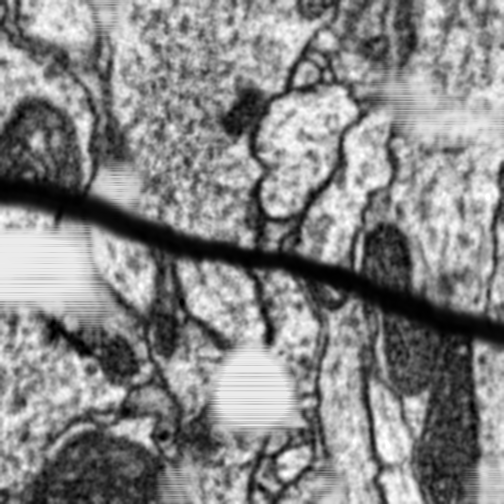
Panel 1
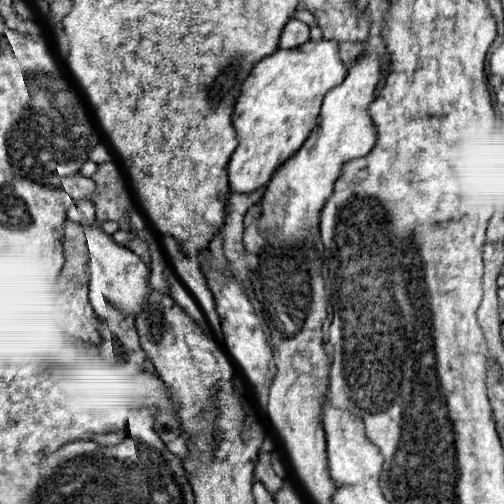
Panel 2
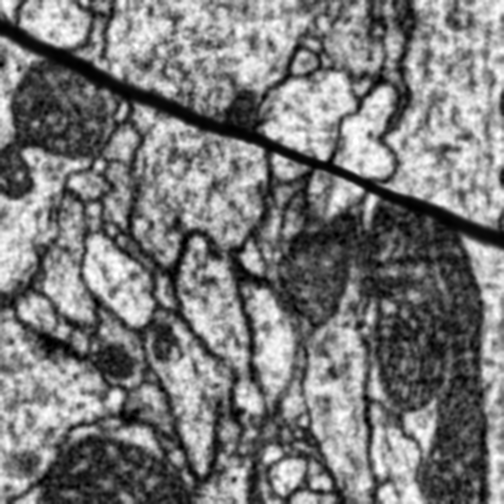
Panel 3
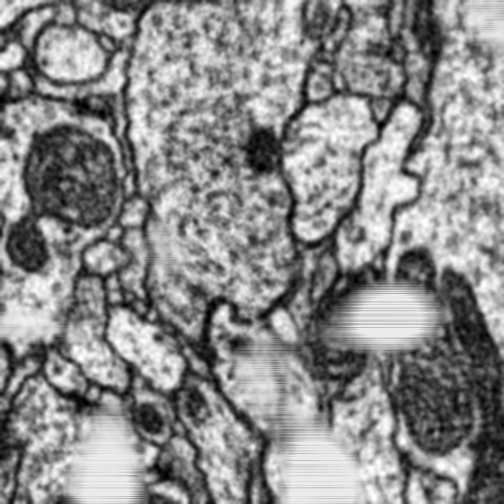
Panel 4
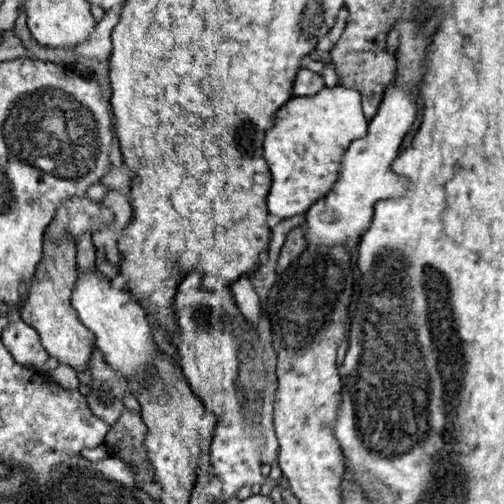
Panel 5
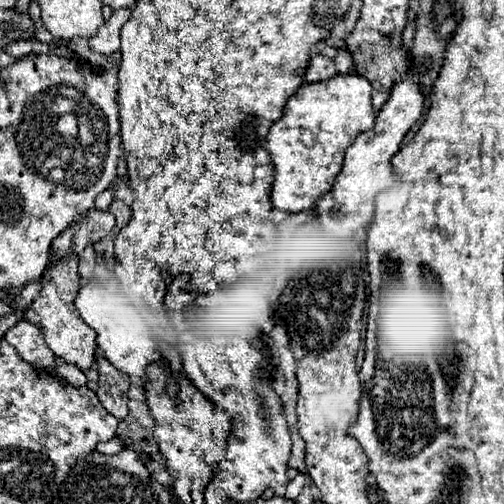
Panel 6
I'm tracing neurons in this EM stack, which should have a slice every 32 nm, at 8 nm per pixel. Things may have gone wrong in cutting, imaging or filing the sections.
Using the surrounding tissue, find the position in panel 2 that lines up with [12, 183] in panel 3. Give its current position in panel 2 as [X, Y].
[12, 219]

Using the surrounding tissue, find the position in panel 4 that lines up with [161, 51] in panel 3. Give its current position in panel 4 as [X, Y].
[181, 89]

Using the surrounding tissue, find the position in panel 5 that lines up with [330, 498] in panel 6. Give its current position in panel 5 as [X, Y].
[302, 494]

